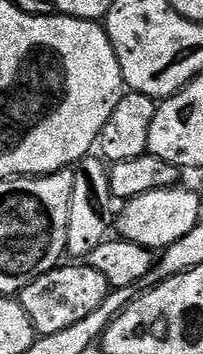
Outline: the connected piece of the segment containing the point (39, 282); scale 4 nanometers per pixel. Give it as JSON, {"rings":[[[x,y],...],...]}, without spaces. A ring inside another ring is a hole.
{"rings":[[[87,263],[69,264],[73,265],[58,265],[21,289],[19,300],[23,311],[31,315],[31,323],[40,336],[55,335],[55,331],[64,331],[74,323],[79,323],[79,319],[91,315],[91,311],[95,311],[95,307],[99,307],[99,303],[103,303],[111,291],[107,279],[103,279],[103,275],[99,275],[99,271]]]}

